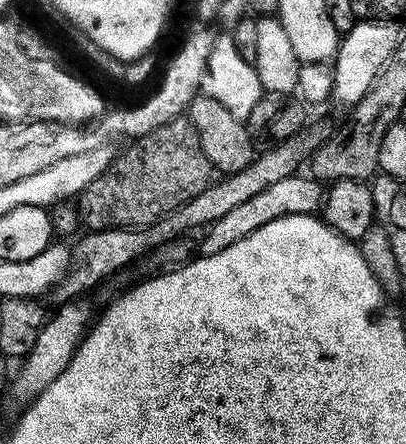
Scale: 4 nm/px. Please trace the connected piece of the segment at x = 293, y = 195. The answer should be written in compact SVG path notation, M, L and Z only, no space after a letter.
M296 174L289 178L281 178L281 182L273 182L273 186L268 186L266 190L253 194L253 198L241 202L234 210L229 210L229 214L224 214L222 218L217 218L217 222L209 225L202 233L204 236L197 250L198 255L221 254L221 250L233 246L233 242L241 242L241 238L249 238L249 234L261 230L261 226L277 218L309 216L318 213L324 204L324 197L324 185L310 175Z

